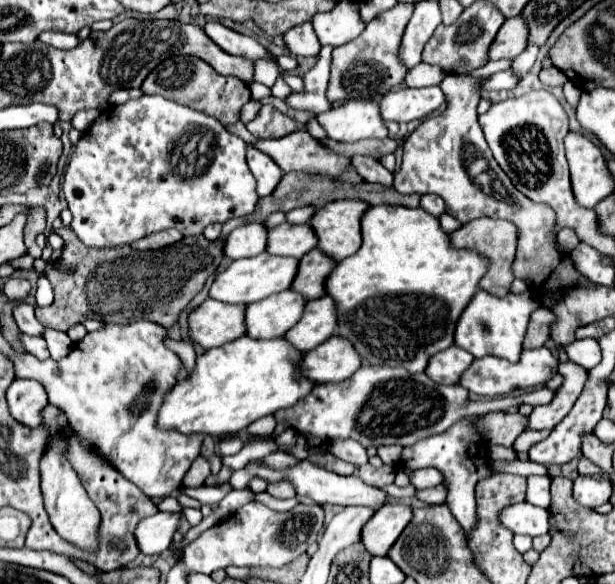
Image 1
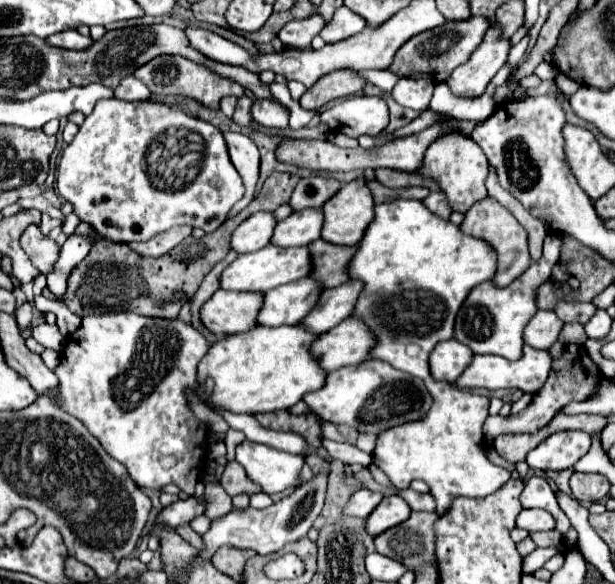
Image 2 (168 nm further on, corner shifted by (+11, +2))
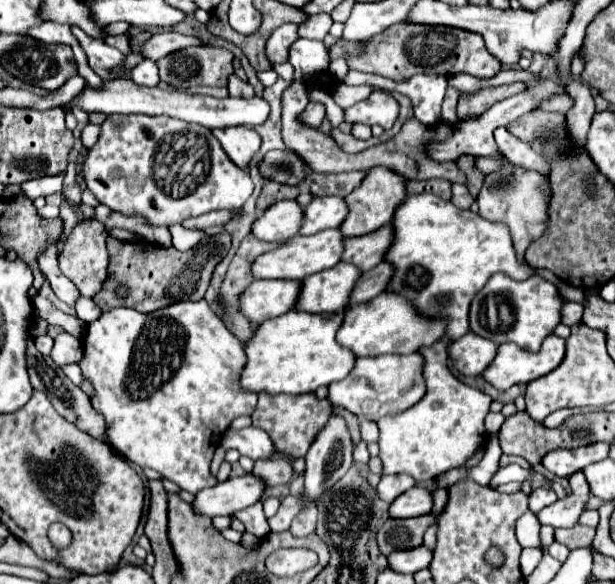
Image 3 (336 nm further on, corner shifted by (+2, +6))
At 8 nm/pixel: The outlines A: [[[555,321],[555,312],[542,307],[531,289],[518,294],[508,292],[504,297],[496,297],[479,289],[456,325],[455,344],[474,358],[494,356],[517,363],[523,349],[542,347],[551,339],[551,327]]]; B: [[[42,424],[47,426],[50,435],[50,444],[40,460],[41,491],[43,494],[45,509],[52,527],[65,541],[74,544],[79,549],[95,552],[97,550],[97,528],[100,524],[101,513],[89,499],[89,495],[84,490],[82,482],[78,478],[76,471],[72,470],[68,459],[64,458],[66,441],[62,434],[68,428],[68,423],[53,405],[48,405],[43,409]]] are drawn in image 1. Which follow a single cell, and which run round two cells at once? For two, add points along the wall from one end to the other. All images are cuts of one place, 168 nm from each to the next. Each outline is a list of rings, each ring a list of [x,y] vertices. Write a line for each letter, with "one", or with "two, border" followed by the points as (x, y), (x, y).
A: two, border (540, 306), (530, 315), (522, 342), (523, 348)
B: one

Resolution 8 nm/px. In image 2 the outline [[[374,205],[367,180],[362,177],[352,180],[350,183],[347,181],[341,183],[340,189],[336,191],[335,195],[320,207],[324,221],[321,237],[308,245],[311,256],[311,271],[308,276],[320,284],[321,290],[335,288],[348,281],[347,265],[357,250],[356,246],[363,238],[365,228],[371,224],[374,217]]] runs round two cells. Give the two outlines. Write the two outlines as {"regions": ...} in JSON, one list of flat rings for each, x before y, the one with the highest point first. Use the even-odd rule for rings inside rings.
{"regions":[[[364,177,356,178,350,183,347,181,341,183,335,195,320,207,324,218,320,238,332,245,356,247,363,238,365,228,371,224,374,217,374,205,373,196,369,192,367,180]],[[319,238,308,245,311,256,309,278,320,284,321,290,335,288,348,281,346,268,357,247,332,245]]]}

